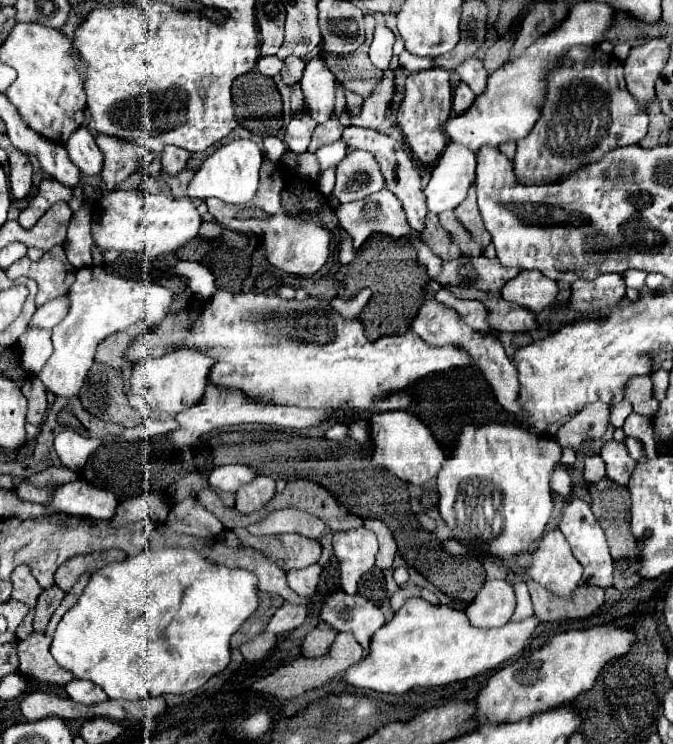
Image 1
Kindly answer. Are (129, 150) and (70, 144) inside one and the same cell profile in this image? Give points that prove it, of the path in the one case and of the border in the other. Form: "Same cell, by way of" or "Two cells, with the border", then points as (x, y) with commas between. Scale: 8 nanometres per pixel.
Two cells, with the border (95, 135), (96, 144), (99, 146), (99, 149), (103, 152), (104, 157), (103, 168), (101, 169), (101, 172), (98, 175)

